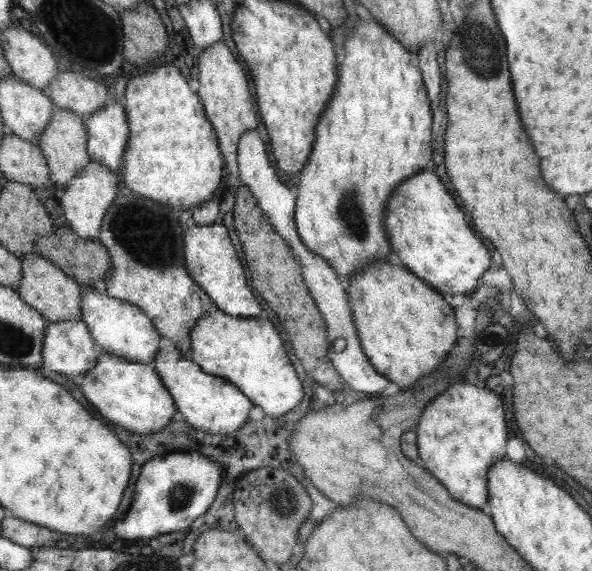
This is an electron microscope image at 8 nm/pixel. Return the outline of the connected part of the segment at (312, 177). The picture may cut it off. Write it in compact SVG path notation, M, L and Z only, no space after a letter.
M358 19L356 25L344 35L344 61L338 63L338 69L342 69L342 81L337 81L337 91L334 91L333 99L330 99L324 112L322 112L321 119L317 121L316 126L316 140L312 145L312 152L309 154L308 162L302 171L298 173L297 178L297 199L296 207L294 208L293 218L296 232L302 240L302 244L308 248L308 251L322 257L328 266L336 272L336 276L342 282L348 281L350 276L358 272L360 268L368 266L368 264L388 262L393 259L392 249L389 245L389 237L385 231L385 213L387 211L387 203L393 190L397 185L401 184L402 180L410 179L416 172L420 172L420 167L424 167L430 161L430 107L428 107L428 97L422 85L422 78L420 71L410 65L410 52L382 25L376 20Z

